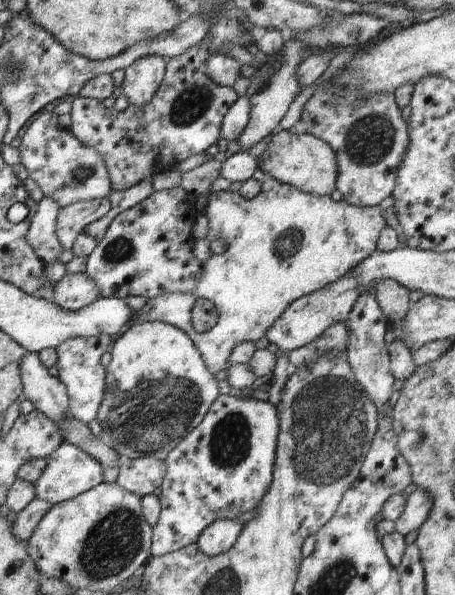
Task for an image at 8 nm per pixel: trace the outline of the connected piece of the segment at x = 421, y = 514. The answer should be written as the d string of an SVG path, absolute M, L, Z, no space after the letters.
M422 488L416 490L407 497L402 515L395 521L395 531L400 535L408 535L426 521L432 509L433 503L430 496Z

